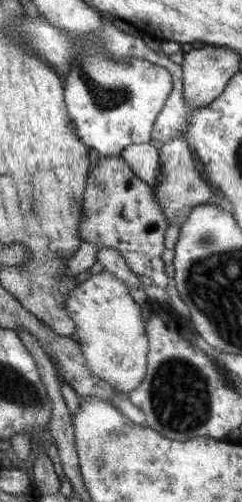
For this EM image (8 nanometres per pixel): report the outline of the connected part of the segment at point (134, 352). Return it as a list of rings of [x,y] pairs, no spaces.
[[[105,270],[90,275],[83,282],[76,285],[64,299],[64,308],[76,326],[79,352],[84,358],[84,364],[88,369],[109,386],[118,392],[128,393],[142,381],[146,373],[146,358],[148,338],[144,331],[144,322],[141,319],[139,305],[133,301],[127,293],[127,287],[122,280],[115,278],[113,274]]]

